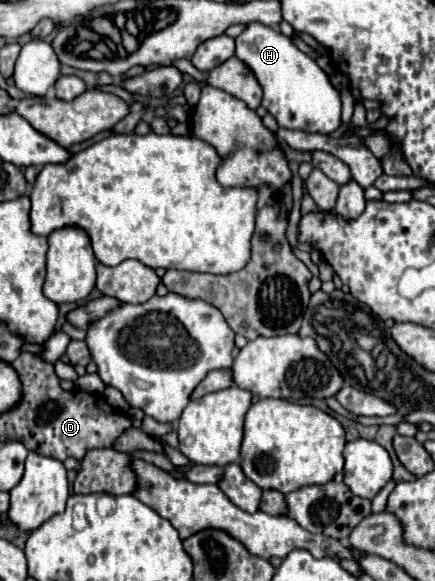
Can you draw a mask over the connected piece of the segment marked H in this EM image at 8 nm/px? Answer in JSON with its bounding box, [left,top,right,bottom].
[236,23,342,133]

